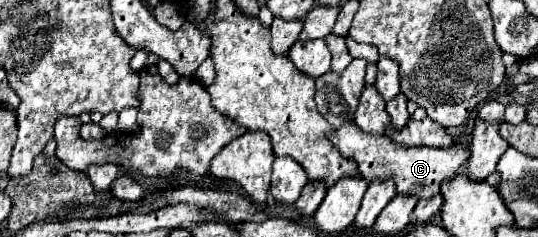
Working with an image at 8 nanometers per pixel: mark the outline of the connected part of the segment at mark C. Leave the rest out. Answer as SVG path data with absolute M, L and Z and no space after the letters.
M346 124L340 130L334 130L330 134L330 142L348 158L354 158L358 162L362 178L368 182L372 180L392 180L396 184L396 194L416 196L416 198L432 198L440 194L442 182L454 178L456 170L466 164L468 160L468 144L460 142L452 148L400 148L396 146L388 136L368 136L366 132L360 132L356 124Z

